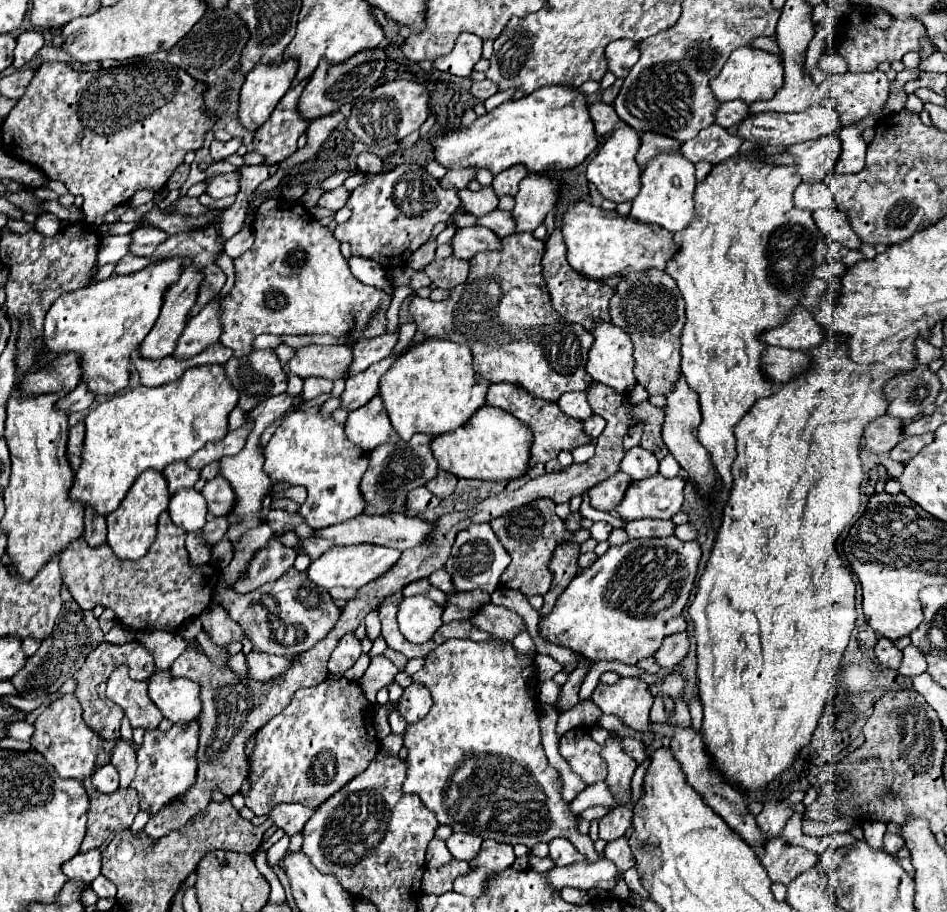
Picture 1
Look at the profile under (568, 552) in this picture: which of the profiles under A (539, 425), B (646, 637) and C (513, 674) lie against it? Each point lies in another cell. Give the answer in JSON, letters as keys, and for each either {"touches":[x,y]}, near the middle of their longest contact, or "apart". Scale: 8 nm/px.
{"A":"apart","B":{"touches":[560,594]},"C":"apart"}

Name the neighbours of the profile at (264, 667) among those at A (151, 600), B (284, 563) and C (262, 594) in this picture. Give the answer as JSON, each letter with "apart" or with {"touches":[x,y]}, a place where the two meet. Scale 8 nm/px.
{"A":"apart","B":"apart","C":{"touches":[271,653]}}

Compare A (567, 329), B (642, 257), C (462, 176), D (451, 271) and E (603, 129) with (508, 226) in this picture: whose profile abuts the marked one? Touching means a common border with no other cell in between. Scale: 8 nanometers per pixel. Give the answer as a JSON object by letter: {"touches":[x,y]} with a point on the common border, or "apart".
{"A":{"touches":[509,235]},"B":"apart","C":"apart","D":"apart","E":"apart"}

